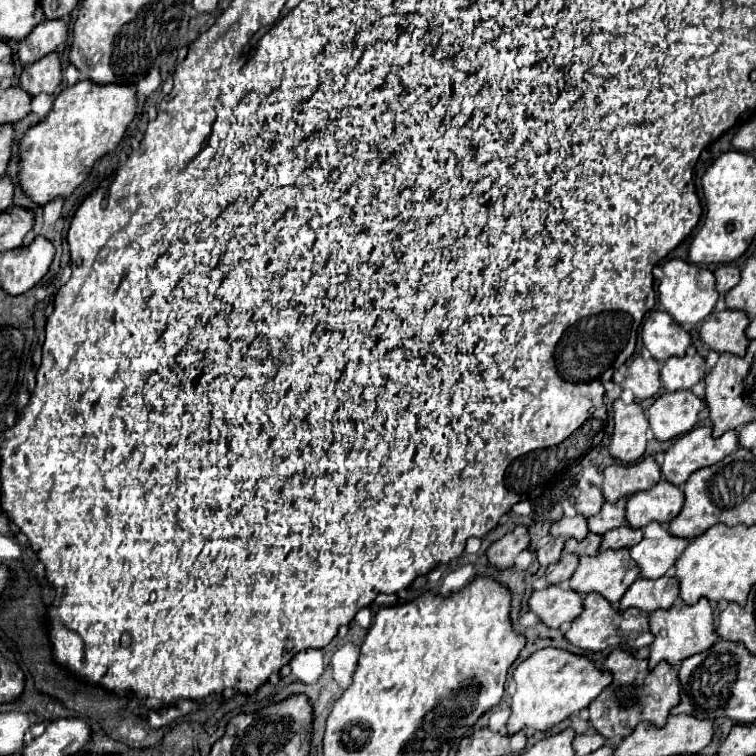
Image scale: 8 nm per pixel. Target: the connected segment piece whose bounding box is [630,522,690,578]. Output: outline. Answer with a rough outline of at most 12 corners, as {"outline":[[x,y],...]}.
{"outline":[[652,522],[630,550],[642,578],[660,578],[690,540]]}

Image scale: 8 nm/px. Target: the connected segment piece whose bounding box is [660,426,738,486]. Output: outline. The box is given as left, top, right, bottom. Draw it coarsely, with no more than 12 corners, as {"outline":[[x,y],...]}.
{"outline":[[696,426],[680,436],[660,466],[682,486],[690,474],[738,448],[736,432],[712,436]]}

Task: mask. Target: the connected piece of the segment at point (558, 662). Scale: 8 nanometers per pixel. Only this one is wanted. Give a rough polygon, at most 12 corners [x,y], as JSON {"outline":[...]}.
{"outline":[[556,648],[514,668],[508,736],[550,730],[612,682]]}

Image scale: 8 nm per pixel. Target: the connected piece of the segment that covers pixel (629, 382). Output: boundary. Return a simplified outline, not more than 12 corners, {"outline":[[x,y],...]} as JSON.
{"outline":[[652,356],[634,358],[622,388],[636,400],[660,388],[660,364]]}

